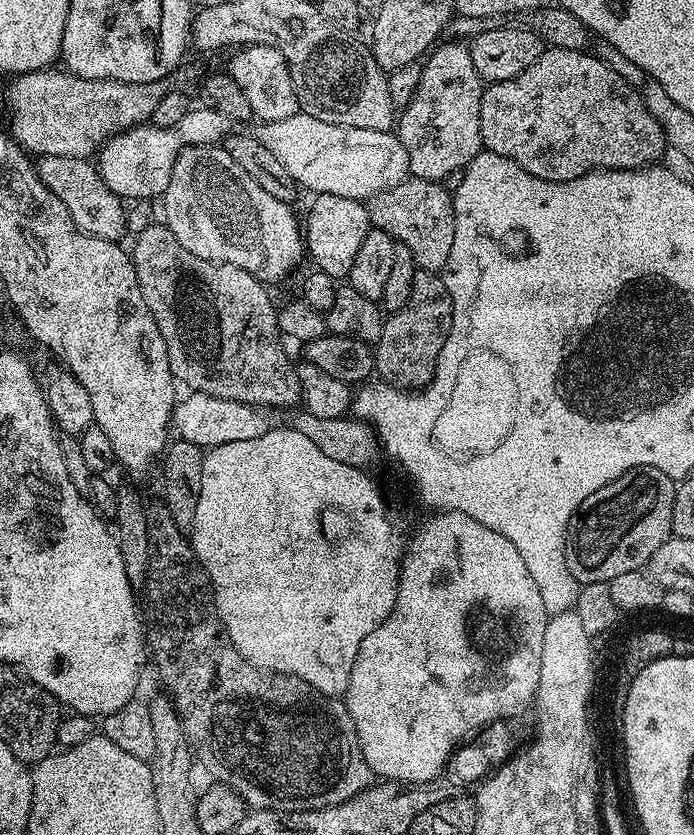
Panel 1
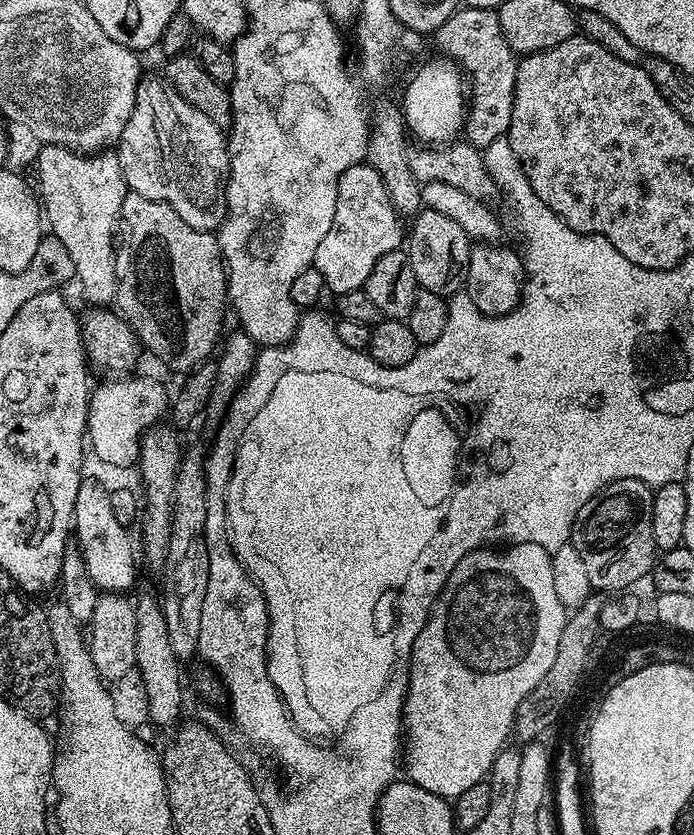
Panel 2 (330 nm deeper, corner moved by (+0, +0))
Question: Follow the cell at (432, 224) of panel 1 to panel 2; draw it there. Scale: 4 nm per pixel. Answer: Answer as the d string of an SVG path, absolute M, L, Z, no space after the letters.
M429 208L417 212L411 224L406 232L406 251L417 285L423 291L451 298L465 287L467 266L473 250L470 237L466 230L462 230L462 226L458 226L458 222Z

